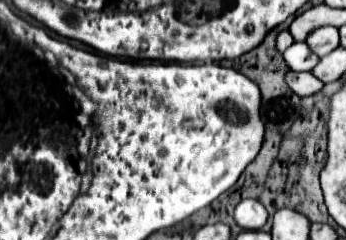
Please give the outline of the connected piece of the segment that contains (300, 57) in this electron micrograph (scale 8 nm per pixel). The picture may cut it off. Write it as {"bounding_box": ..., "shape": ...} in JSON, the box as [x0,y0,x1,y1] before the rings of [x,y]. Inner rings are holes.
{"bounding_box":[283,43,319,71],"shape":[[[293,43],[283,53],[283,59],[291,71],[311,71],[313,65],[317,65],[317,61],[319,61],[319,57],[315,53],[311,53],[307,43]]]}

